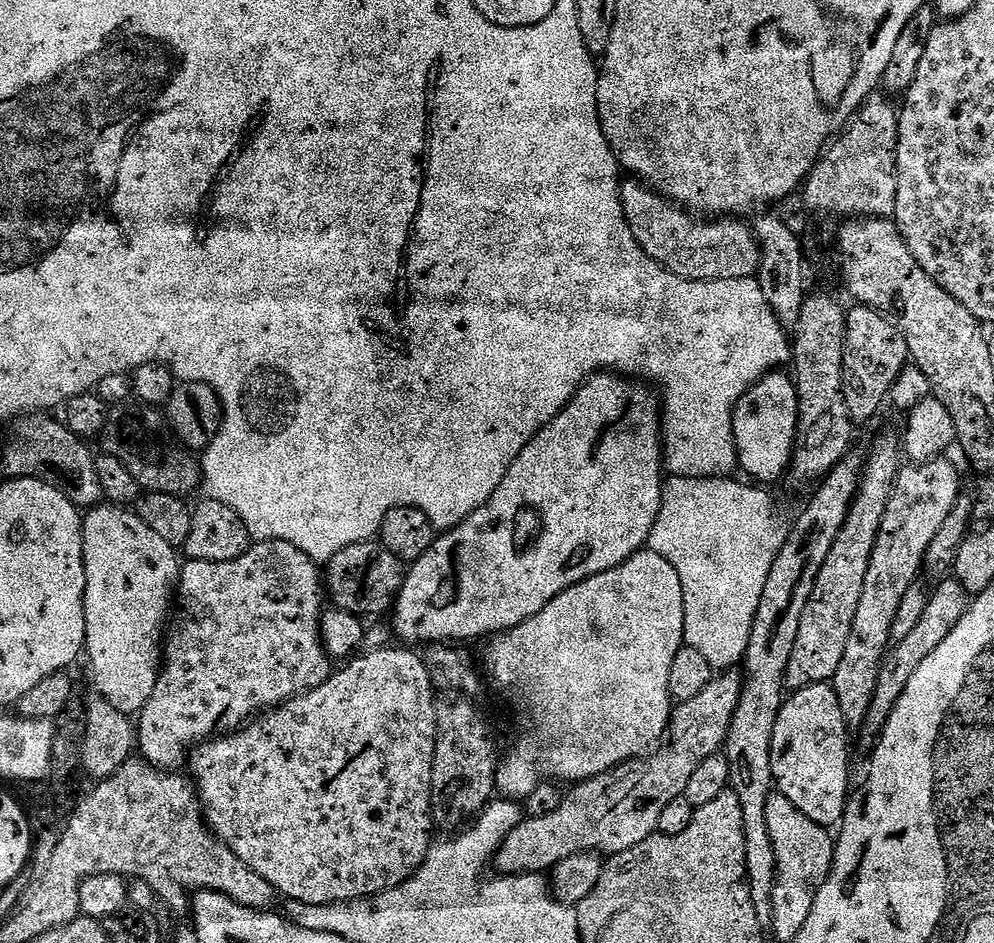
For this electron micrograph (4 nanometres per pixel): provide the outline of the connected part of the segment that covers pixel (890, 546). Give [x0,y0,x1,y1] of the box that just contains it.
[830,458,962,729]

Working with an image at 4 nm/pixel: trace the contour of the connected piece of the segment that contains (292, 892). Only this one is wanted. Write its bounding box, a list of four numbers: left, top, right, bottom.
[190,647,436,904]

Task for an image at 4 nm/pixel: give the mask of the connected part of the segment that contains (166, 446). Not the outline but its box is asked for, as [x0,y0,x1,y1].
[98,406,201,498]

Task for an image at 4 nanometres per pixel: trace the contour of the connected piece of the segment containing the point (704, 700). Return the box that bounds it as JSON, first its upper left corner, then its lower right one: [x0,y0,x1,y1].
[494,670,743,876]

